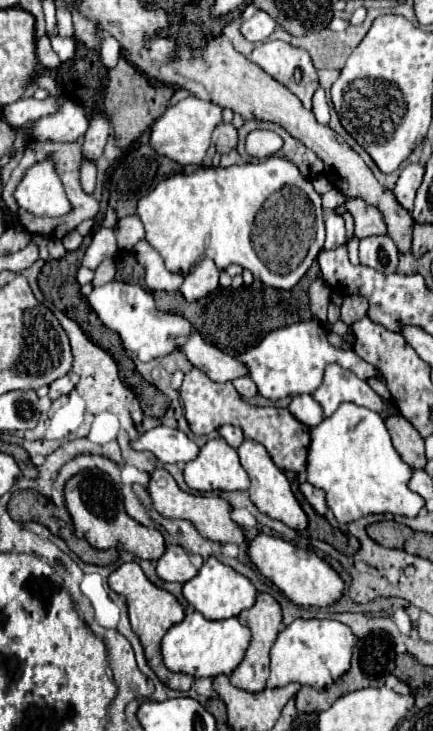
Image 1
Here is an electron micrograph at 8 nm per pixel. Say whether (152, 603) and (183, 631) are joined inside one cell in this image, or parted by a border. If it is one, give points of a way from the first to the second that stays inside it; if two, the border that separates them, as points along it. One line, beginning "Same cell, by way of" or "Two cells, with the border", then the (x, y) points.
Two cells, with the border (187, 611), (184, 620), (174, 624), (162, 638), (161, 653), (164, 664), (169, 669), (172, 669), (174, 672), (189, 674), (195, 679)

